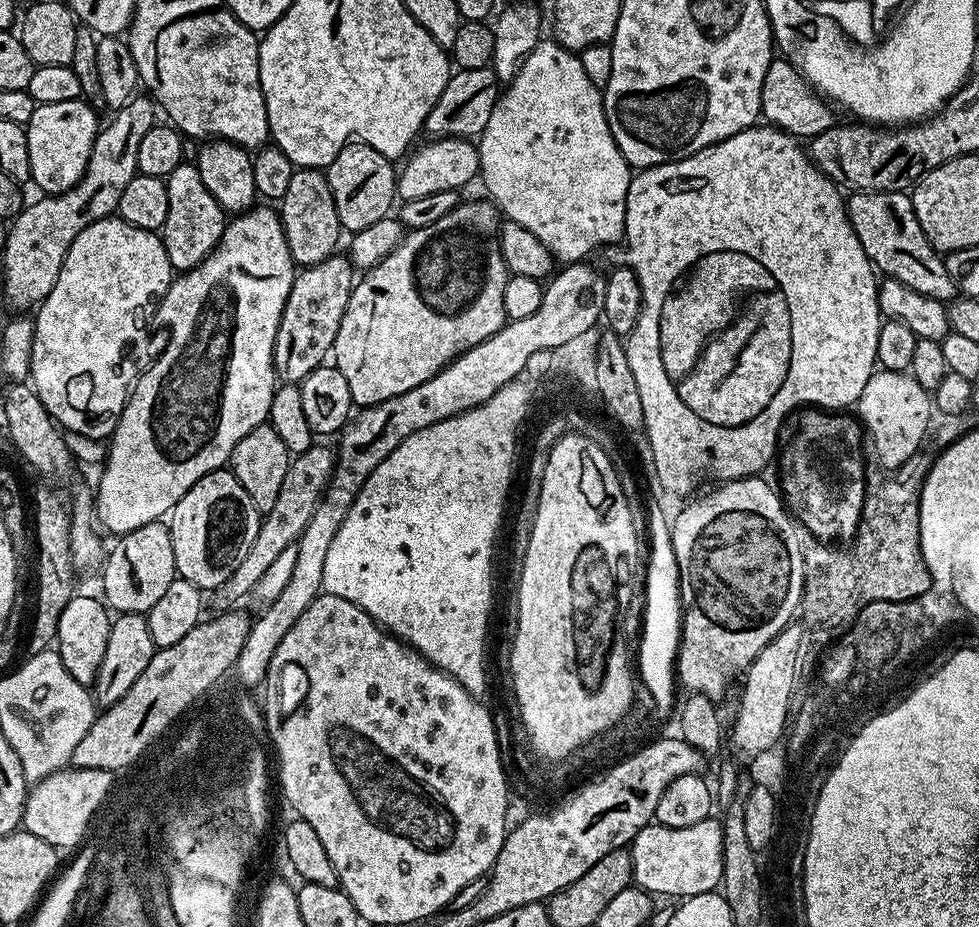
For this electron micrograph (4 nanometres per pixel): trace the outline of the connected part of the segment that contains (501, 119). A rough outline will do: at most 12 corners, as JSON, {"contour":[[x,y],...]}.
{"contour":[[541,39],[478,176],[561,265],[624,240],[630,165],[577,53]]}

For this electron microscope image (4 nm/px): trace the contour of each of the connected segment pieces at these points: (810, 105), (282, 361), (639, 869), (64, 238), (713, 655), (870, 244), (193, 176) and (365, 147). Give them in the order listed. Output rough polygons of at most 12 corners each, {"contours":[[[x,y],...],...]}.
{"contours":[[[787,58],[762,78],[760,115],[792,138],[837,123],[833,105]],[[344,254],[297,271],[278,322],[277,381],[329,359],[353,287]],[[653,822],[630,845],[634,884],[657,897],[714,892],[723,826]],[[137,95],[96,133],[74,188],[7,225],[4,300],[54,290],[78,234],[113,215],[158,108]],[[759,475],[670,524],[685,693],[717,702],[804,598]],[[853,191],[850,226],[877,273],[948,302],[944,256],[907,191]],[[195,163],[166,178],[162,239],[173,269],[201,264],[226,212]],[[345,144],[326,175],[345,233],[393,211],[393,161]]]}

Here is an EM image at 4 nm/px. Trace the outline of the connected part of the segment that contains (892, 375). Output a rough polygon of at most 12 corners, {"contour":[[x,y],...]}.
{"contour":[[873,371],[858,401],[870,448],[917,455],[934,400],[908,372]]}

